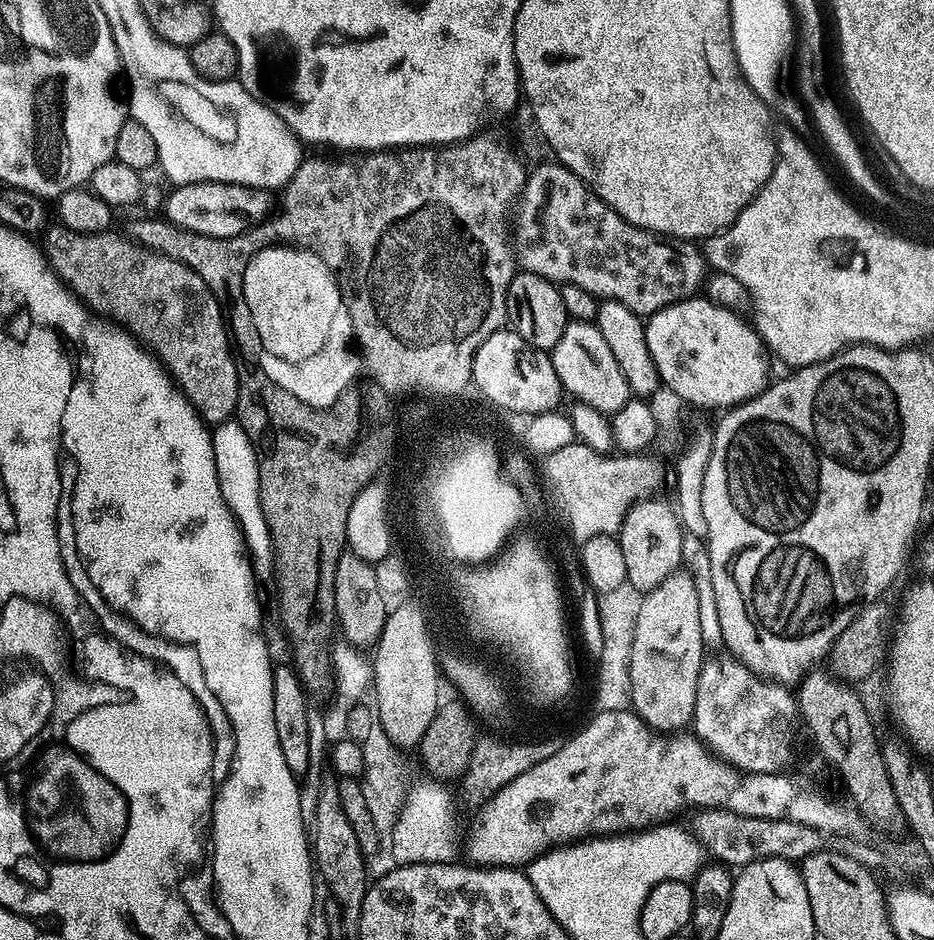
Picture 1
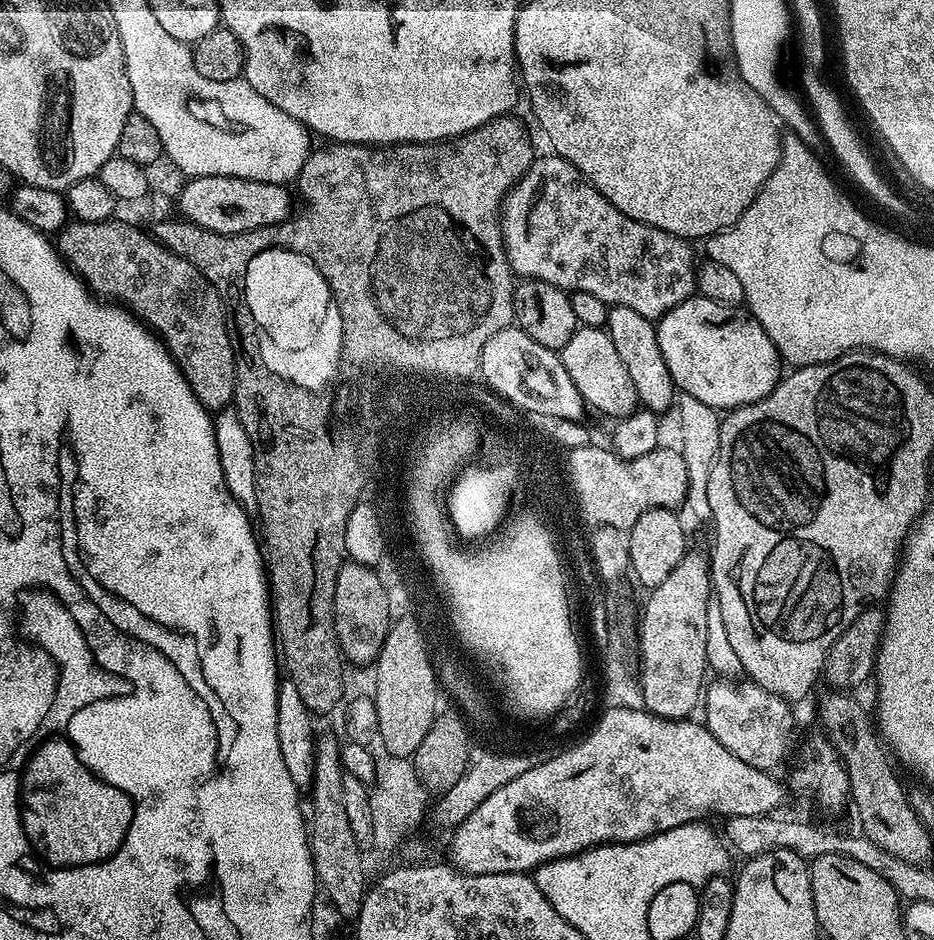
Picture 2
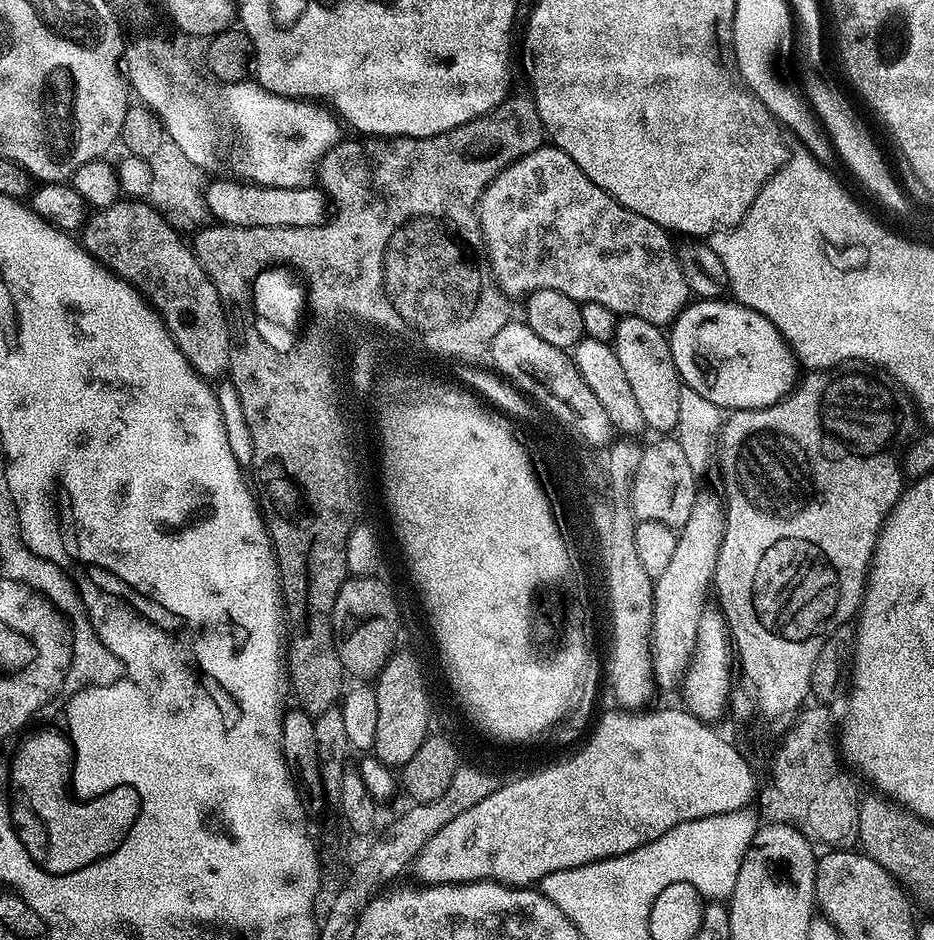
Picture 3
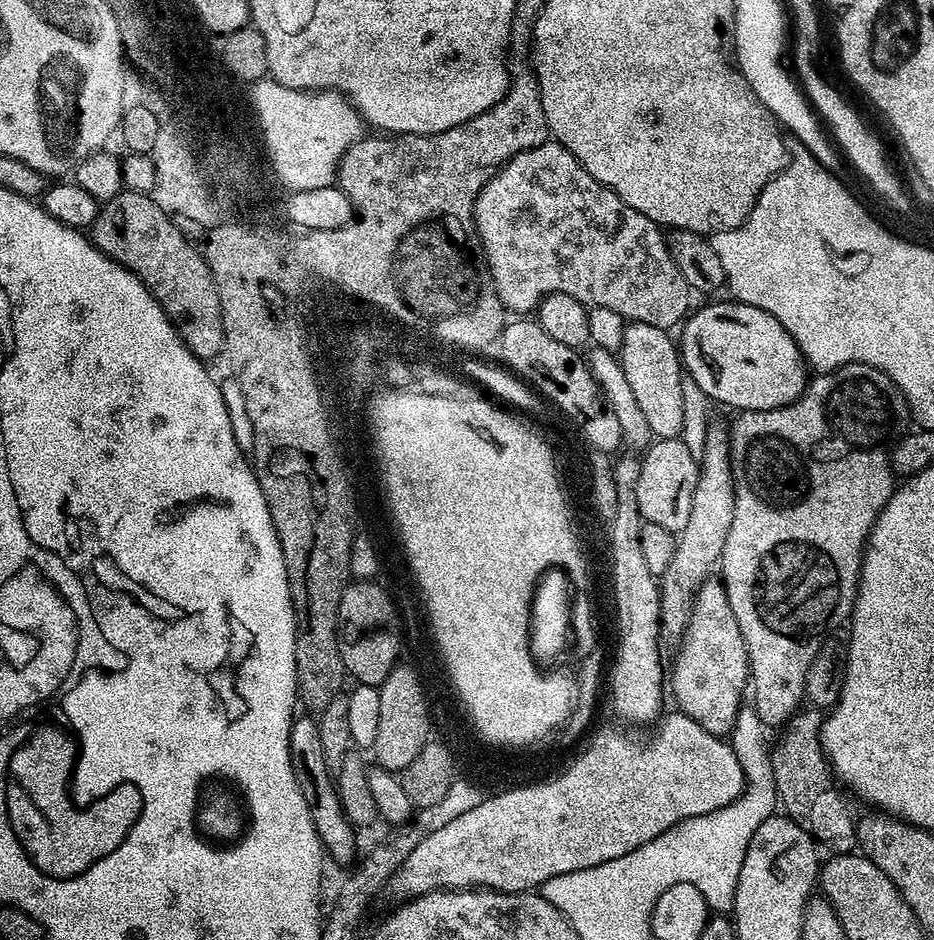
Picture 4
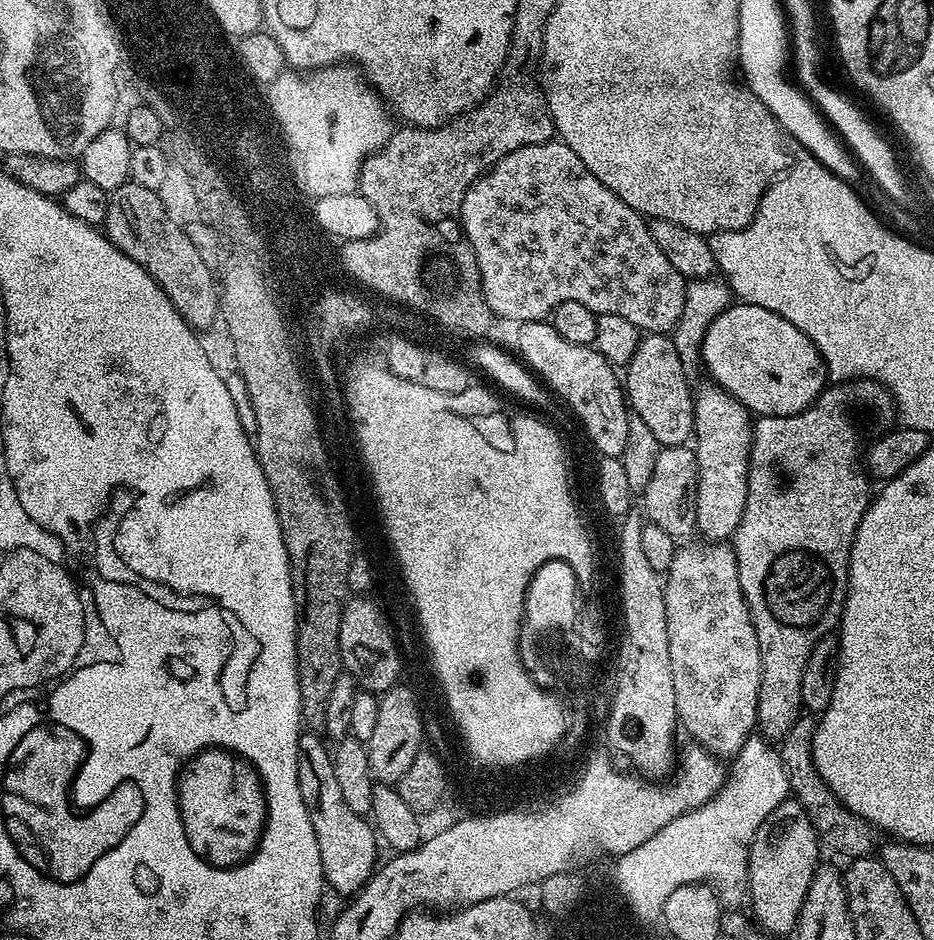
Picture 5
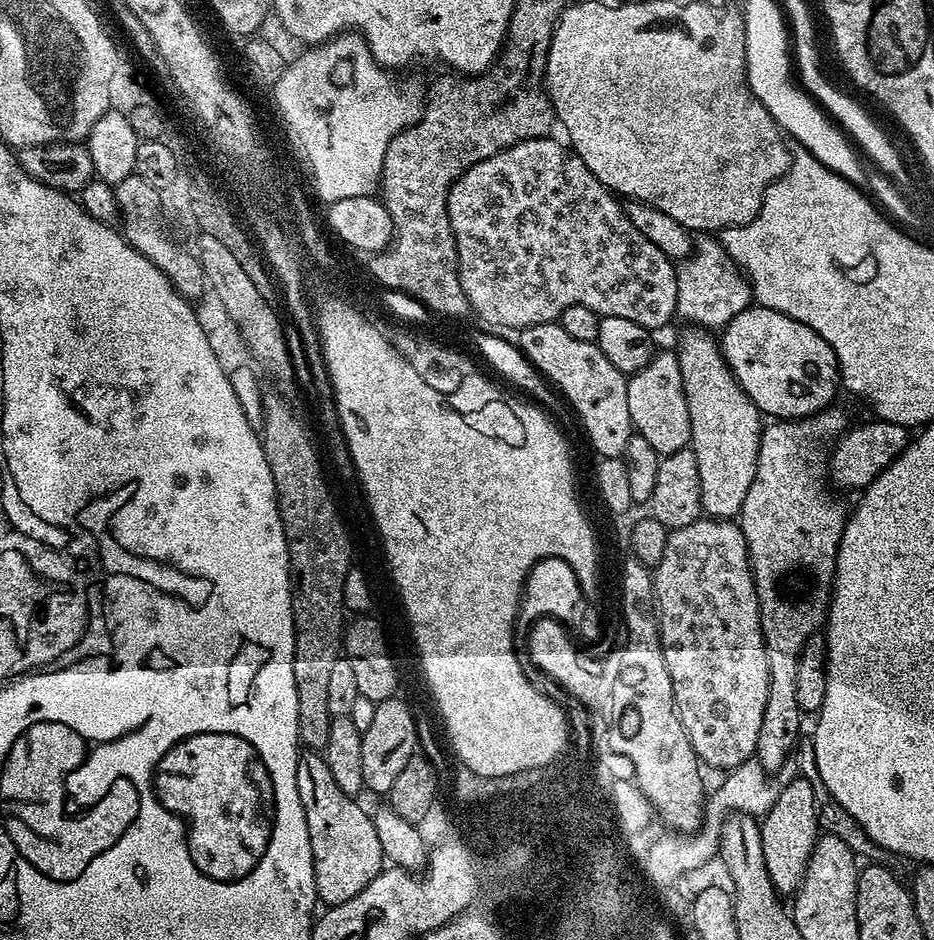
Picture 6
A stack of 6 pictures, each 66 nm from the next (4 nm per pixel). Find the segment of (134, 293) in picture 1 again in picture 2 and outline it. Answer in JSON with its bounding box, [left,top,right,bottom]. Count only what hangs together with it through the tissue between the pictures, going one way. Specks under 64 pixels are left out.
[54,218,237,409]

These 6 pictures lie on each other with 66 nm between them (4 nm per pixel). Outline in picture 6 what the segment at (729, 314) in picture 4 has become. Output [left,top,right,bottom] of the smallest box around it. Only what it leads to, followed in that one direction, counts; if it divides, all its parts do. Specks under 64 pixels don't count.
[719,306,840,420]

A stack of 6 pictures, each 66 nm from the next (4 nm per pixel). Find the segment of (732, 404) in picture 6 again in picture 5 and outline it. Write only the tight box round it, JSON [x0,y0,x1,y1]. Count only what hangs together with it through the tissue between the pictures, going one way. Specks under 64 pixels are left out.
[694,382,752,542]

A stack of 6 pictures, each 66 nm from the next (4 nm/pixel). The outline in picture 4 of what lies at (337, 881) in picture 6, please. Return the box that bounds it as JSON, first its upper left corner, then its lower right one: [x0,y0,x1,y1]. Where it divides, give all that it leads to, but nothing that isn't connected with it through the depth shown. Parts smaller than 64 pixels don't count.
[290,715,357,860]

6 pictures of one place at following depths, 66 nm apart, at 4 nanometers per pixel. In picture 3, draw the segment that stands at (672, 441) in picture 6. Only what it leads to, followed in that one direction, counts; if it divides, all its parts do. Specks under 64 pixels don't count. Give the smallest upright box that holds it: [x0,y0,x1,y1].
[614,317,682,434]

